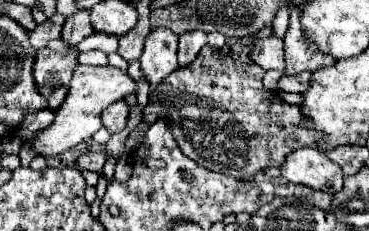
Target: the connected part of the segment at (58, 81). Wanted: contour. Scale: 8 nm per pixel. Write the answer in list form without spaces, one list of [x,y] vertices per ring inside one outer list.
[[[50,48],[36,50],[36,60],[32,66],[34,82],[38,92],[48,100],[48,110],[56,110],[60,100],[68,94],[72,68],[78,64],[78,50],[70,48],[68,54],[52,52]]]

